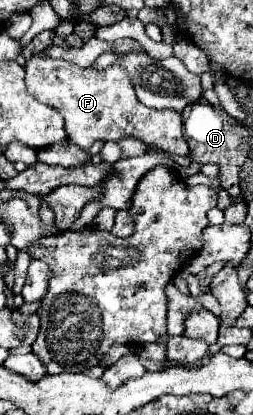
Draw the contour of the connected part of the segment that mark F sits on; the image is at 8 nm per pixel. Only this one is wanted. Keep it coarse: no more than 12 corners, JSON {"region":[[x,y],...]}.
{"region":[[34,56],[28,91],[70,143],[136,137],[188,155],[180,113],[140,105],[118,65]]}

